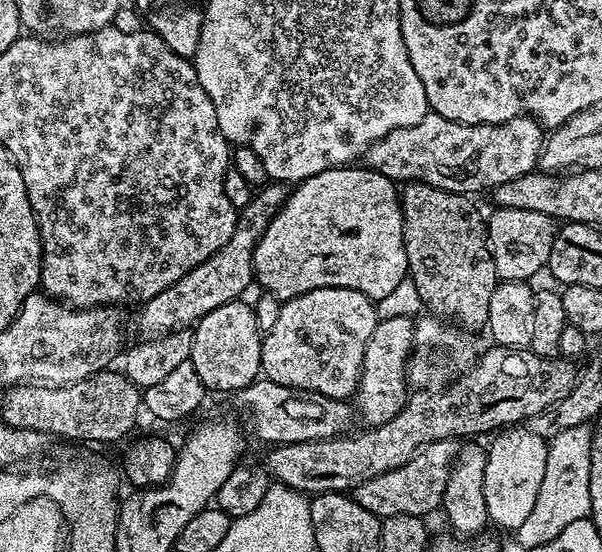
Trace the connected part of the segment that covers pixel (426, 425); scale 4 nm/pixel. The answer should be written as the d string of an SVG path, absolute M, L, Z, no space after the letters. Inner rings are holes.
M492 345L491 350L487 350L483 355L478 358L477 361L460 377L458 380L452 381L450 385L443 389L429 389L420 390L412 393L408 397L404 407L388 423L383 423L380 426L374 428L364 429L364 434L359 434L356 438L352 436L340 436L338 438L326 438L325 440L309 440L308 442L289 442L276 445L272 447L272 450L267 456L267 463L265 463L268 473L274 478L274 481L281 486L288 486L294 490L299 490L303 494L308 496L314 496L316 494L329 494L332 492L353 492L361 484L365 484L365 480L373 480L377 476L381 476L385 472L390 470L396 470L406 464L406 462L413 457L413 455L419 453L423 447L433 444L434 442L449 442L452 440L460 440L459 438L467 438L463 440L471 440L474 434L487 434L486 436L494 435L496 432L502 431L504 428L514 427L516 424L523 424L526 418L535 418L538 414L546 415L548 411L554 408L561 400L565 400L565 396L569 396L569 392L575 386L575 379L577 377L577 366L574 361L564 360L562 357L558 358L542 358L537 356L529 348L521 350L506 350L504 346Z

